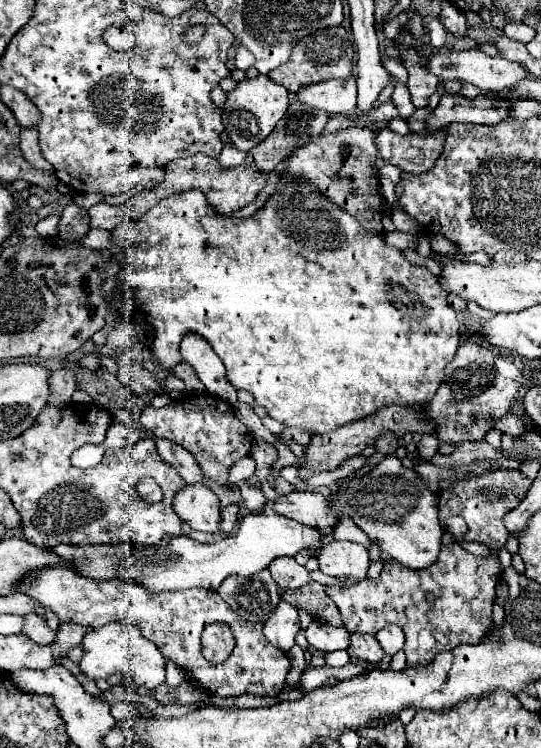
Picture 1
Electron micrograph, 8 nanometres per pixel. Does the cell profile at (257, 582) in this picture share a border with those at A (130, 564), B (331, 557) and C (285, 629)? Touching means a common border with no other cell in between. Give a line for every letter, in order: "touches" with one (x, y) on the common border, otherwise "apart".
A: touches (240, 575)
B: apart
C: touches (273, 611)

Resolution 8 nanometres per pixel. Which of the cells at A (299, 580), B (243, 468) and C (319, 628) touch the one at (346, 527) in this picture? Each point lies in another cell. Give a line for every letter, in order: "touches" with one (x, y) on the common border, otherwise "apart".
A: apart
B: apart
C: apart

